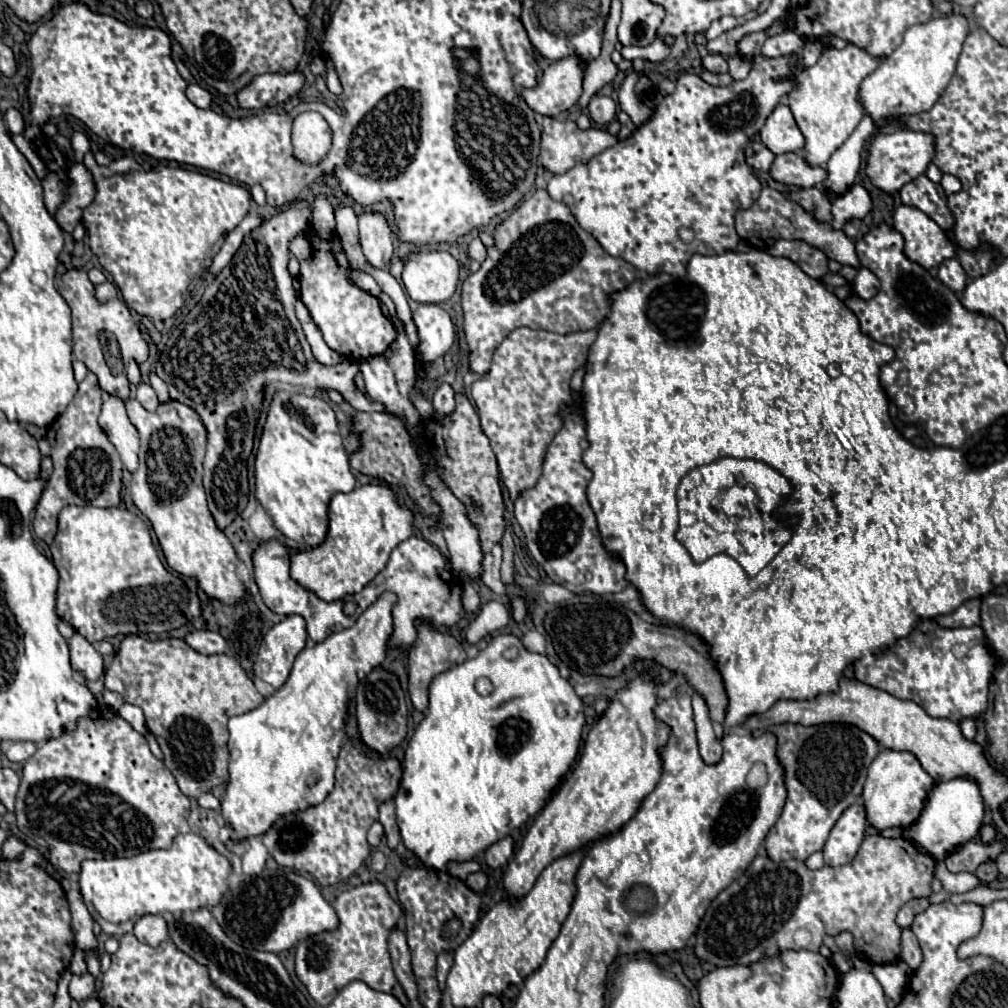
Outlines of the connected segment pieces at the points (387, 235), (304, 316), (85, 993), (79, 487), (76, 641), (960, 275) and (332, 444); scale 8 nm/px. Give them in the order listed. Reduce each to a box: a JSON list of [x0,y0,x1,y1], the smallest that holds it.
[[359,211,393,269],[295,299,341,367],[69,973,95,1003],[33,373,123,545],[69,633,103,681],[937,259,967,295],[255,393,355,547]]

